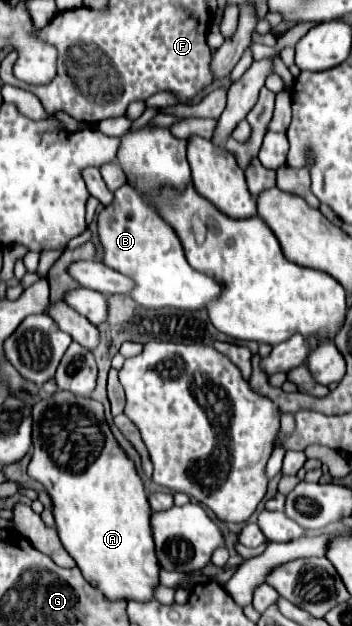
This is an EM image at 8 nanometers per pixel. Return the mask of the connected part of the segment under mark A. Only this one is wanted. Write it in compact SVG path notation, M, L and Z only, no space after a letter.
M55 392L53 398L37 402L33 406L33 458L29 462L29 476L41 482L53 498L53 516L61 544L77 562L83 578L99 588L107 600L151 602L161 572L151 530L151 508L133 462L121 452L105 424L103 404L71 392Z

